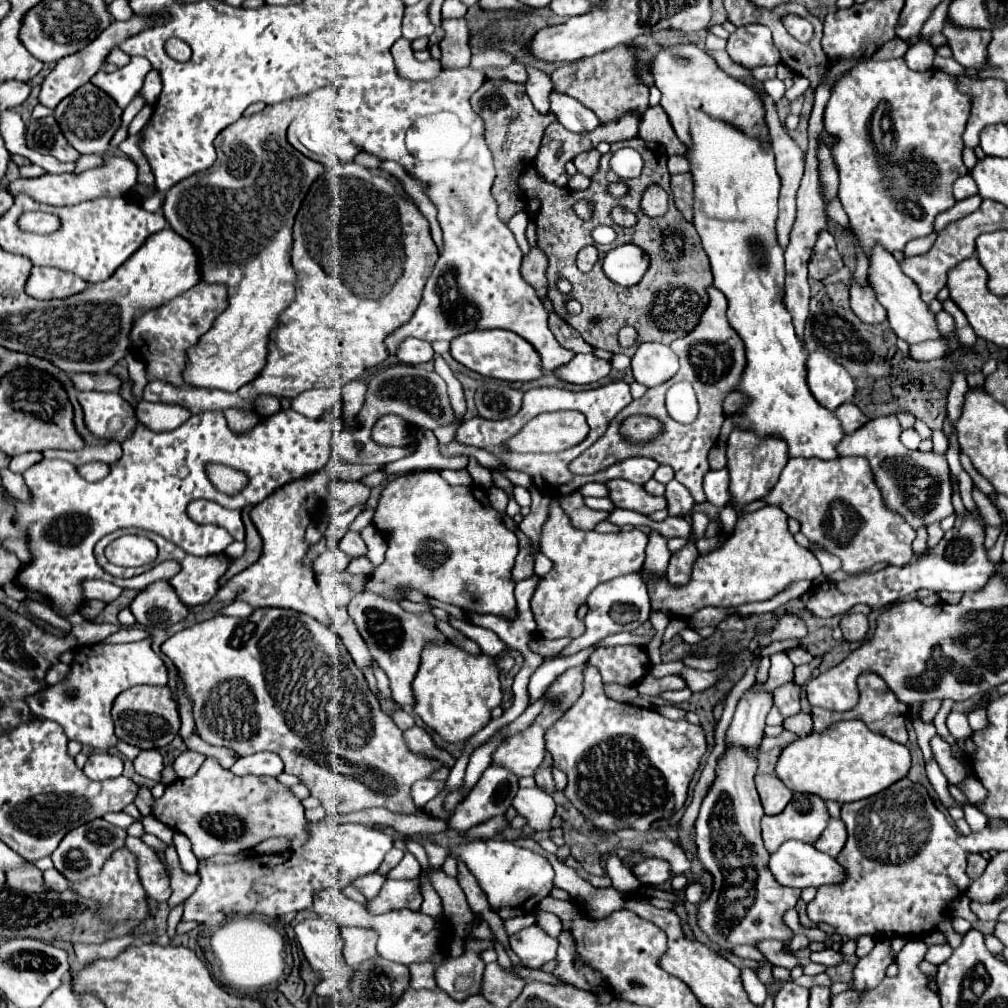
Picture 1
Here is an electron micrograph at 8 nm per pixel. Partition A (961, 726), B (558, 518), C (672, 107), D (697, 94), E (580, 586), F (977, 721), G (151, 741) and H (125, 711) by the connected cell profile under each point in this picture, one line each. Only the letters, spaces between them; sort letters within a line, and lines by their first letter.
A
B E
C D
F
G H

